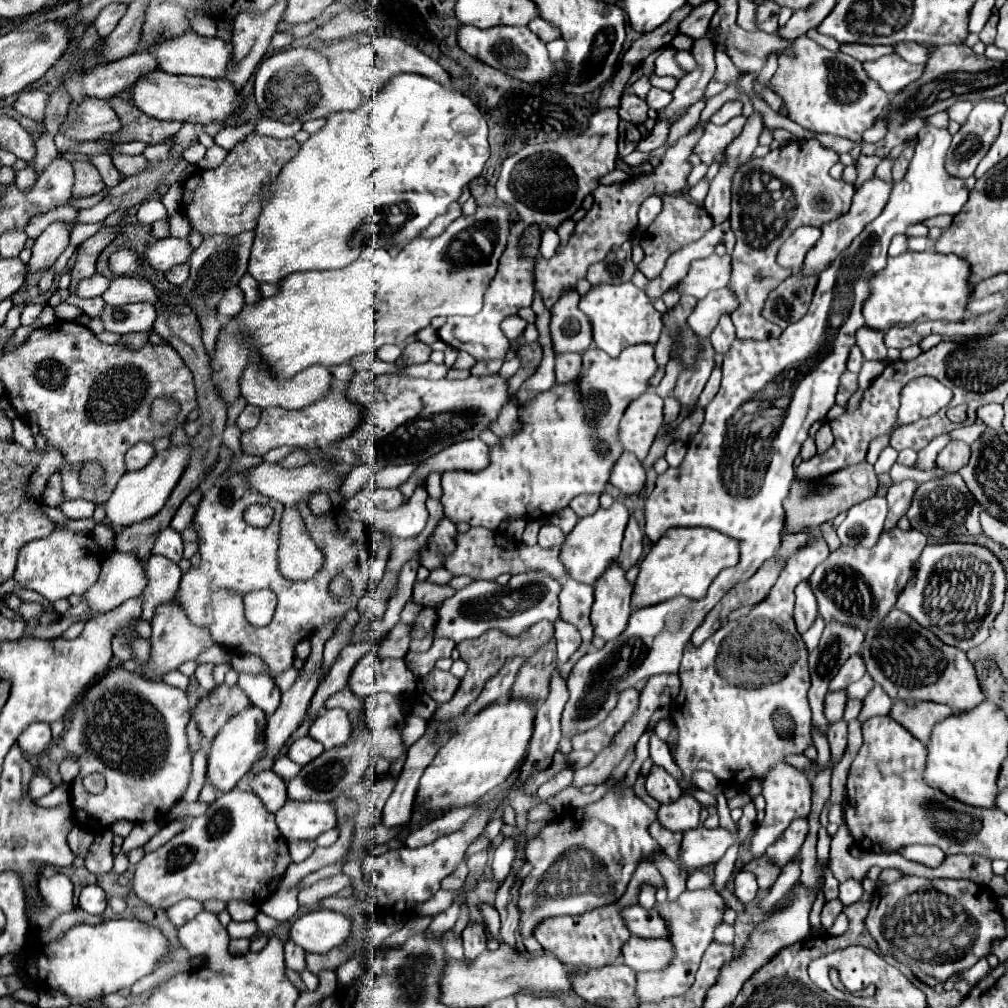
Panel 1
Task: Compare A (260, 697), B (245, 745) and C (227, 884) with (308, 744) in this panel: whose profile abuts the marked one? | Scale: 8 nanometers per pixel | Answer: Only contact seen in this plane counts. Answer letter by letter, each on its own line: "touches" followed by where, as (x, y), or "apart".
A: apart
B: apart
C: apart

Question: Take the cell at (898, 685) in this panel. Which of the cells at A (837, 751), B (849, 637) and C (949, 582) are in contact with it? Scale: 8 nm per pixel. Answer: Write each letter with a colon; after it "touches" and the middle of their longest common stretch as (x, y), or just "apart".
A: apart
B: touches (863, 641)
C: touches (930, 630)

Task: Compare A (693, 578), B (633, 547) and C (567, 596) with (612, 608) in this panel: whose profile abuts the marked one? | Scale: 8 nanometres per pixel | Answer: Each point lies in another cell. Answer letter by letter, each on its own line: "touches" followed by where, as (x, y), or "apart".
A: touches (631, 597)
B: touches (621, 564)
C: touches (591, 610)

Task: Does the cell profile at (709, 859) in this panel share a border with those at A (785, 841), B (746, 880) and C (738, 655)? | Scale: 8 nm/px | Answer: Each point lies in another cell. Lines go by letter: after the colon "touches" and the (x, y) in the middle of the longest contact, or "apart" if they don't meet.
A: apart
B: apart
C: touches (752, 833)

